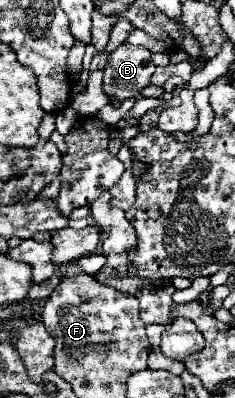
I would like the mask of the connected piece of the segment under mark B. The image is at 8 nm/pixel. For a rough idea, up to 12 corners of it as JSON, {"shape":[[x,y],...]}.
{"shape":[[143,46],[109,54],[103,92],[115,102],[149,86],[155,64]]}

